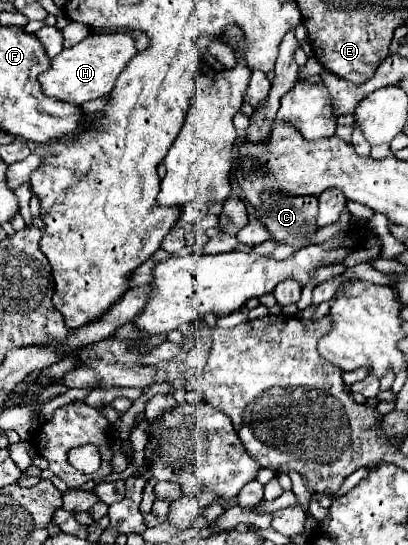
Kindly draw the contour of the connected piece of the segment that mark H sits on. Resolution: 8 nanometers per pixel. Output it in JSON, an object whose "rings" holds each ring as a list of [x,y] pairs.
{"rings":[[[91,34],[79,44],[65,48],[51,60],[49,70],[45,70],[39,76],[39,84],[43,88],[45,96],[53,96],[61,102],[73,102],[83,104],[93,98],[103,98],[111,92],[115,84],[115,76],[125,68],[127,60],[135,56],[135,42],[127,34],[109,34],[109,36],[97,36]]]}

